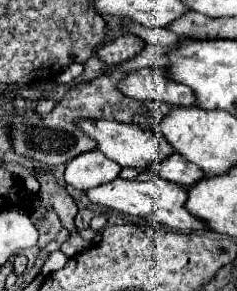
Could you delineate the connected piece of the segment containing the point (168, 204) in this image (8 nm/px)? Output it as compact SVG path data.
M147 175L147 179L113 179L111 183L105 185L97 185L93 189L85 191L87 199L95 205L101 207L109 207L115 209L119 213L125 215L133 215L133 217L141 217L141 219L149 219L149 221L157 221L173 231L195 231L195 229L205 229L205 225L201 221L197 221L193 215L189 215L185 211L185 199L187 199L187 189L171 183L159 175Z

